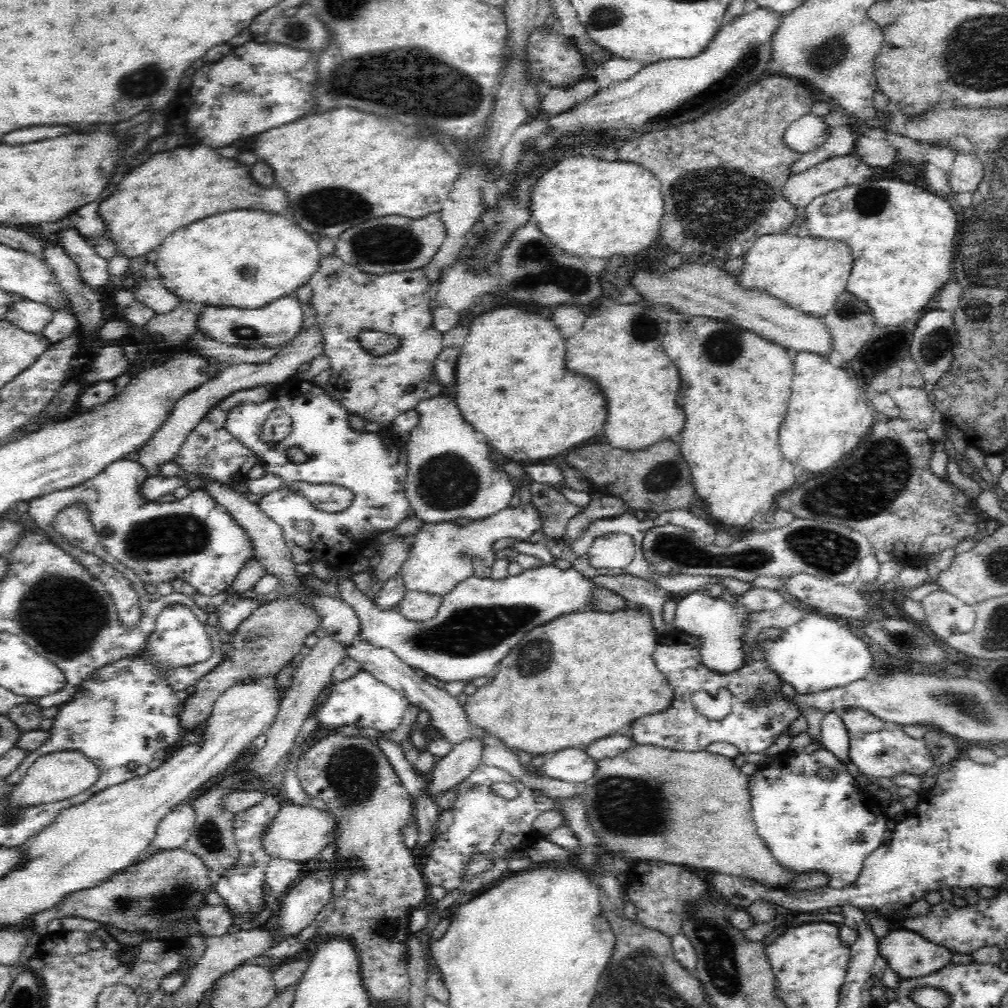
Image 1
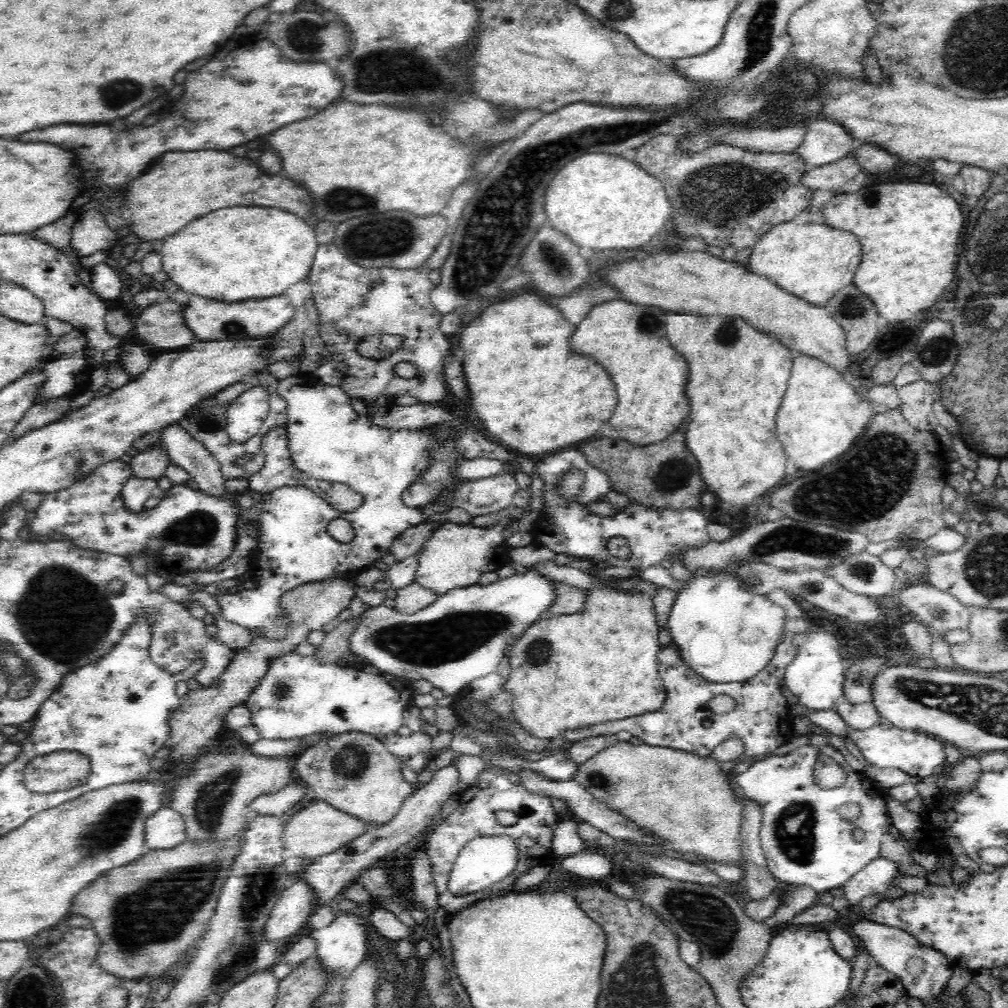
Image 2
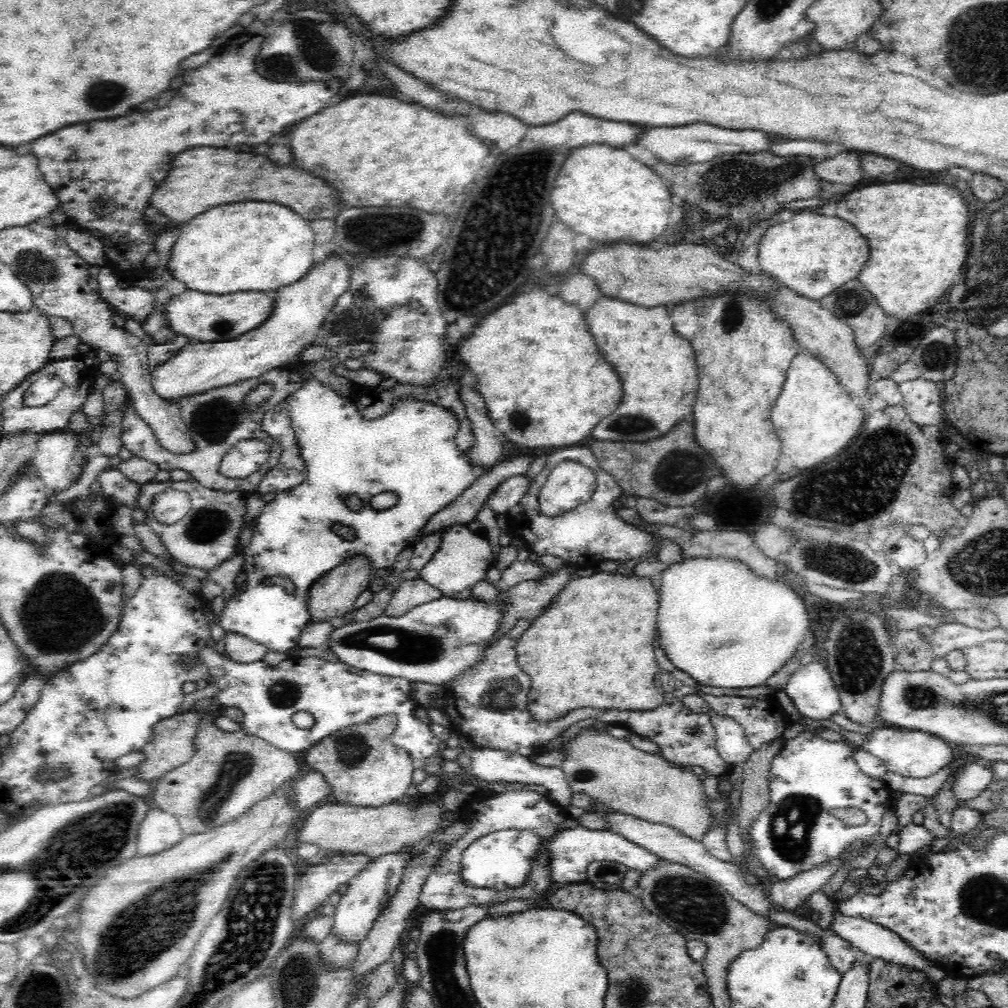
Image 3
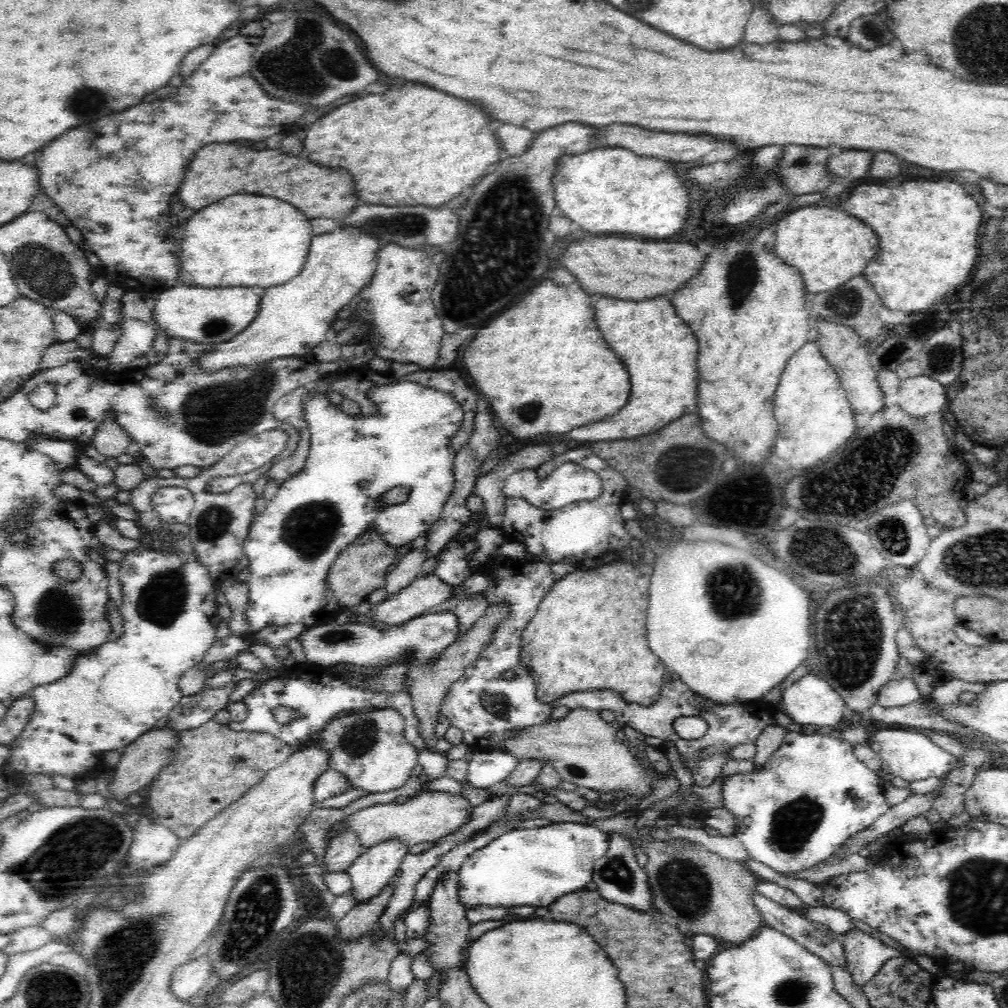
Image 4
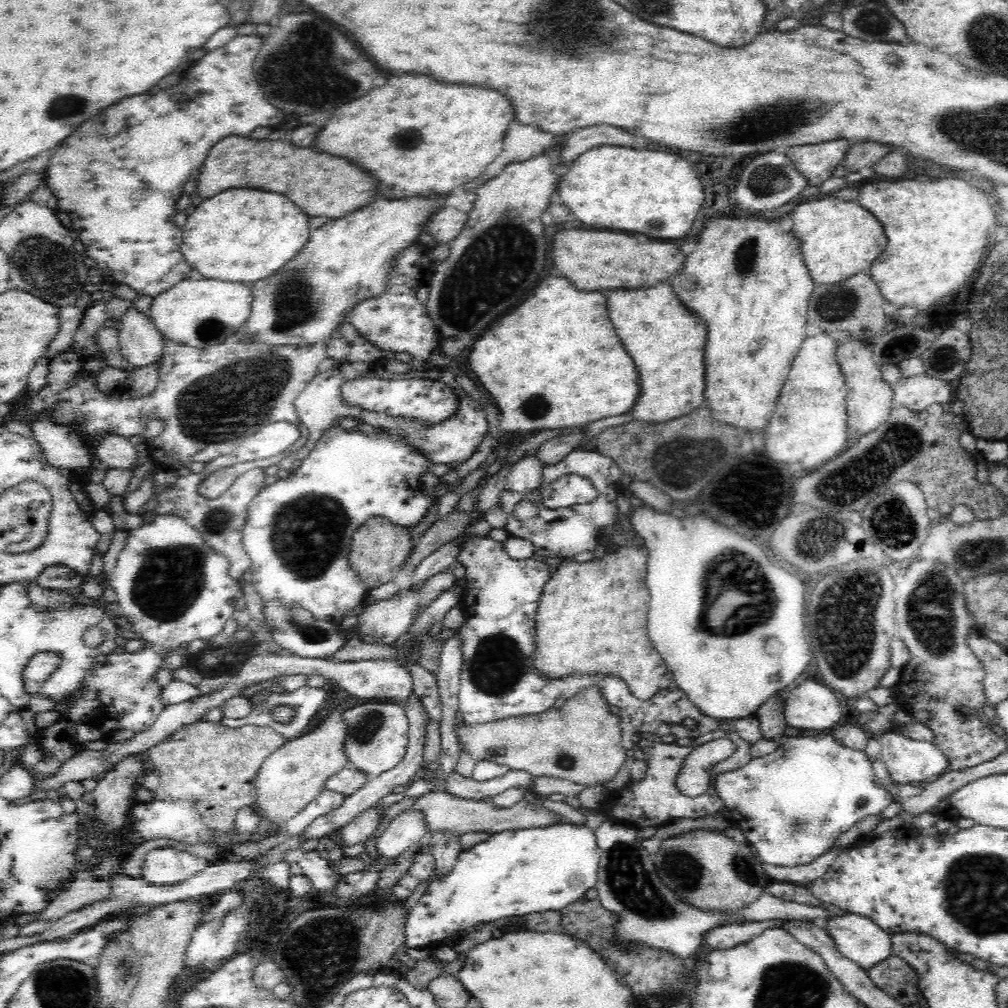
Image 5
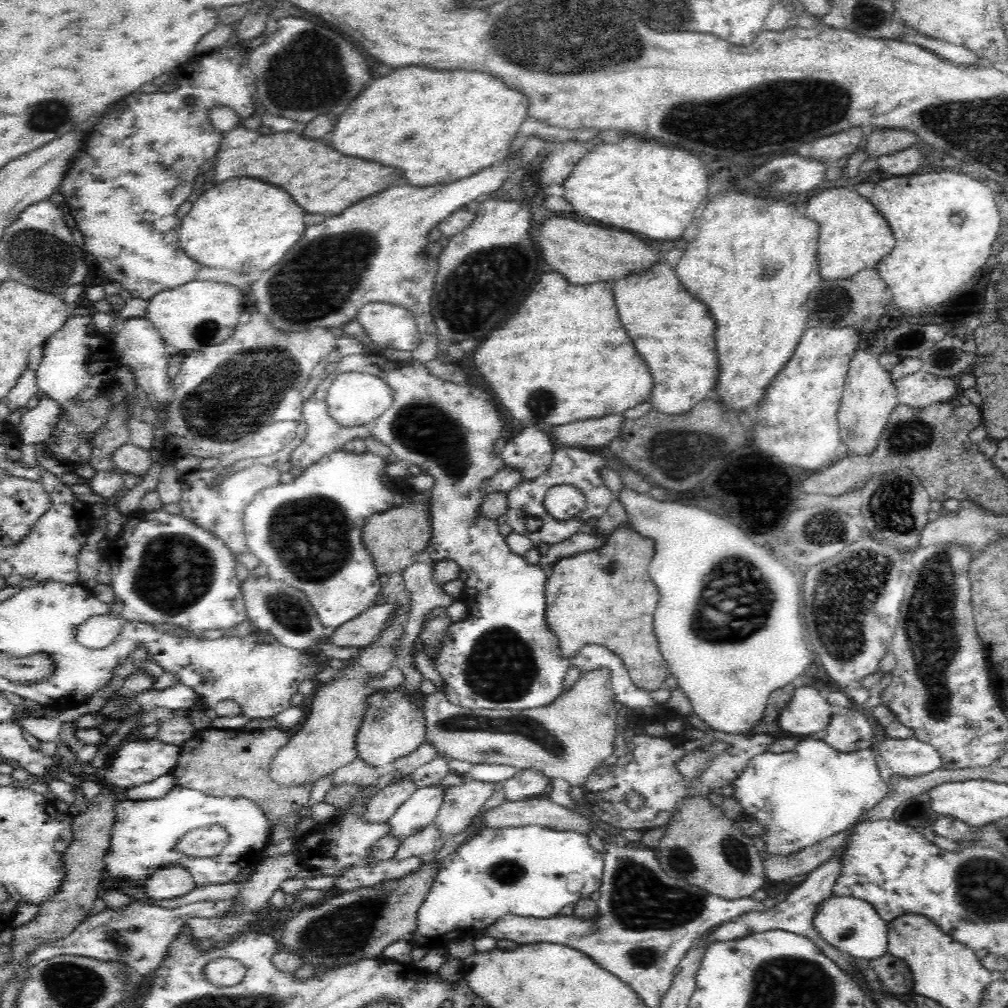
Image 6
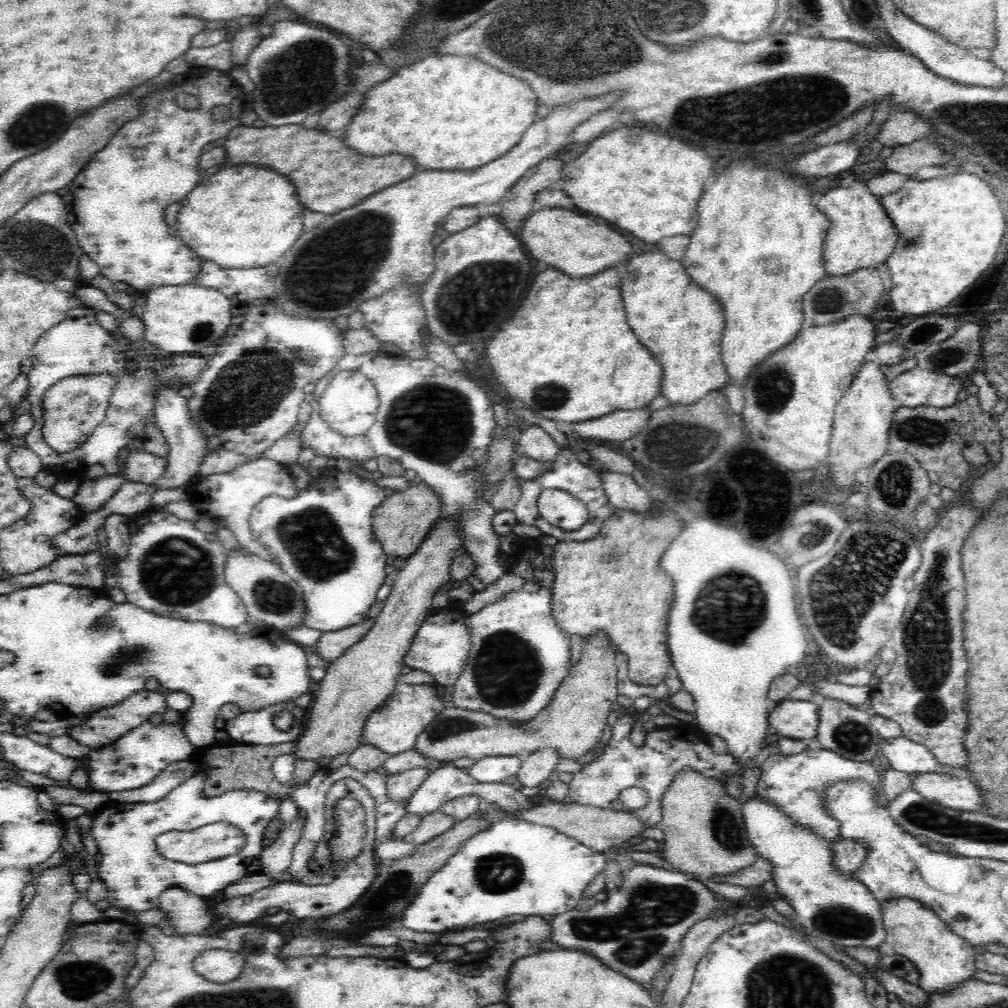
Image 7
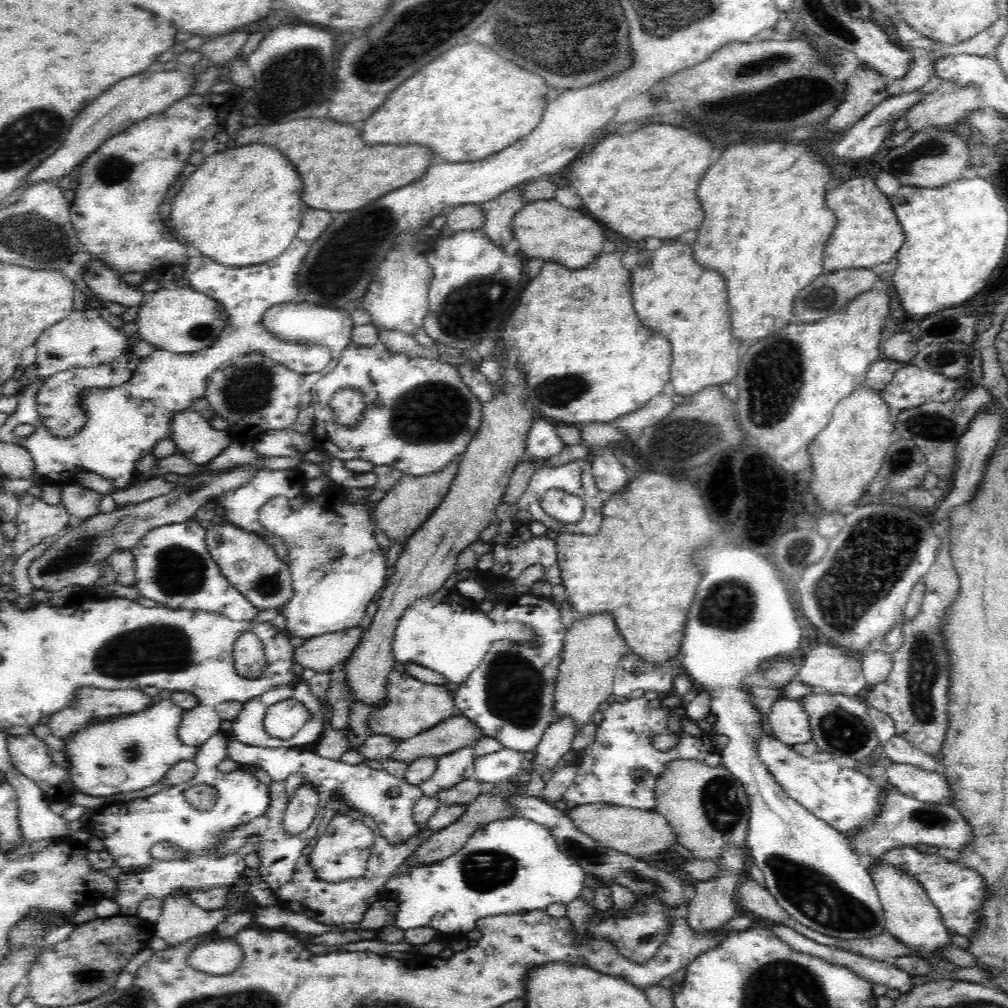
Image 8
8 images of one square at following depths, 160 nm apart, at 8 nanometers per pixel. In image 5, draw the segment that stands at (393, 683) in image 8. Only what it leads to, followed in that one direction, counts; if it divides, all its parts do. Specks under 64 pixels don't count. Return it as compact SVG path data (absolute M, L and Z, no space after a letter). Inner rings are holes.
M375 700L343 711L348 721L345 745L353 768L368 774L385 773L394 768L407 754L409 746L409 720L402 704L388 700Z

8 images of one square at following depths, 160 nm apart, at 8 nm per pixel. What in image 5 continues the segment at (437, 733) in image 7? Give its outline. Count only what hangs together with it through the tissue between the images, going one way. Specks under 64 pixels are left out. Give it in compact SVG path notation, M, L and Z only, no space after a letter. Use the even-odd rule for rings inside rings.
M590 685L580 689L560 708L548 709L544 712L531 715L518 715L504 717L498 720L478 721L477 723L464 723L464 720L453 722L453 733L458 739L460 748L472 756L476 762L487 760L494 764L509 766L511 770L522 770L536 776L551 776L561 778L576 784L593 786L604 784L613 780L620 768L629 763L626 750L622 747L622 729L620 729L620 714L610 712L610 703L604 697L600 685Z

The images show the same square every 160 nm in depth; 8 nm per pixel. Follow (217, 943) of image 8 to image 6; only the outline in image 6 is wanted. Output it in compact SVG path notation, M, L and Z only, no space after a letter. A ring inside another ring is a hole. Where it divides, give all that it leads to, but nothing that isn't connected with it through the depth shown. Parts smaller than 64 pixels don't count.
M226 956L210 959L203 968L206 980L220 988L238 984L247 973L246 967L237 956Z

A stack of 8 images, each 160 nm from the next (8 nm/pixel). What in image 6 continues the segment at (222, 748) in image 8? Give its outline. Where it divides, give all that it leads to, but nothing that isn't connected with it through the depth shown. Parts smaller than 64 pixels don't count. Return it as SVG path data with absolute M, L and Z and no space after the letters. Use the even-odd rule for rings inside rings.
M176 785L166 796L154 800L123 798L113 808L113 825L108 848L103 856L105 870L113 879L122 879L128 885L142 886L150 876L170 866L180 866L194 880L198 888L225 884L240 876L248 866L256 865L264 856L264 848L271 835L270 819L255 800L246 797L212 796ZM209 824L224 826L232 835L230 844L214 859L187 859L175 857L172 848L180 835Z

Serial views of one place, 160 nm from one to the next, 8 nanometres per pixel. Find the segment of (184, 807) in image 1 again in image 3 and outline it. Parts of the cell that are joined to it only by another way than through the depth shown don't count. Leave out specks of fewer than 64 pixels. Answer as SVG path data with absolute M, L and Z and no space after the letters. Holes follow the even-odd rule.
M150 809L139 826L137 856L148 856L172 848L184 833L177 818L160 809Z

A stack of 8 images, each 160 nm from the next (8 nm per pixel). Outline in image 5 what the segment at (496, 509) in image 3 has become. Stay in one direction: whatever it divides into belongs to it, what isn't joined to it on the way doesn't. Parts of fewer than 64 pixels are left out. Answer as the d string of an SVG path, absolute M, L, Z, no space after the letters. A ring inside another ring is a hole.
M536 452L518 457L509 466L505 476L505 489L512 492L530 492L537 489L546 465ZM570 474L552 482L542 492L542 501L548 508L558 511L560 508L570 508L574 504L592 502L596 495L591 482L583 476Z

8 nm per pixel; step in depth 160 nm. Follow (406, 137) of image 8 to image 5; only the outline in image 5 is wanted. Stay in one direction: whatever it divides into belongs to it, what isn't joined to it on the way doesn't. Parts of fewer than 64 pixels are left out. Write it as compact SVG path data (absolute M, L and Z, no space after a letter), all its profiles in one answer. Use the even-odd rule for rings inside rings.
M405 73L390 78L384 86L370 90L362 98L340 106L316 138L316 148L372 168L372 172L380 176L380 190L384 196L408 196L408 192L418 192L418 196L448 194L479 178L488 169L487 166L503 152L508 130L516 121L512 100L500 90L464 82L446 84L434 80L428 73Z

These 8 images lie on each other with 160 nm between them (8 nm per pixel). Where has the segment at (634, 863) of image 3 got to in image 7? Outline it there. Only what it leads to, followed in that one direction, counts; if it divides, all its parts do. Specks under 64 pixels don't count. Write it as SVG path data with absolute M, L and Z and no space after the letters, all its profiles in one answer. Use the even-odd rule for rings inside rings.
M502 815L492 826L469 838L454 856L427 878L428 882L401 912L398 922L400 926L420 934L436 934L458 928L485 927L496 921L530 915L544 917L570 912L580 902L584 888L604 870L606 862L606 853L594 852L555 828Z

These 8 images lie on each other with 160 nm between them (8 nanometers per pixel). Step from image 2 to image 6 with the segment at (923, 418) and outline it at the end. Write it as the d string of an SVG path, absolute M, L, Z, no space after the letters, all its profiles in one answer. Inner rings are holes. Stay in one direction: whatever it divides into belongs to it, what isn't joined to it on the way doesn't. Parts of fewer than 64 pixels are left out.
M924 369L895 380L899 405L925 408L930 404L947 403L957 394L957 384L949 376L938 376Z

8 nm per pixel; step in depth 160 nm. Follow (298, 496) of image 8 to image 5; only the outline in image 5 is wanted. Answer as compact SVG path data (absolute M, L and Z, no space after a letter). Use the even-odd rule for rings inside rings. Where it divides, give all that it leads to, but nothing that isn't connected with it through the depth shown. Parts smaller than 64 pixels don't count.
M230 456L216 457L216 460L207 462L202 472L192 472L186 476L179 476L174 486L170 486L166 492L158 496L161 500L160 508L156 512L172 513L183 518L189 525L196 527L206 539L208 545L222 551L230 559L230 575L241 580L242 574L250 570L251 558L243 547L243 530L247 519L248 505L252 499L265 487L266 469L254 467L252 470L238 475L230 488L216 499L202 496L197 490L199 484L208 478L214 471L227 467L230 464Z

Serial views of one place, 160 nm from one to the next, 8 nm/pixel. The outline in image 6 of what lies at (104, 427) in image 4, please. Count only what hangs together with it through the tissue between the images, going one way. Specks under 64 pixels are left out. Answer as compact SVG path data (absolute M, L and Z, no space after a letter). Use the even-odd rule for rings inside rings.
M131 443L116 448L112 460L120 472L134 474L134 476L146 476L155 463L153 451Z

